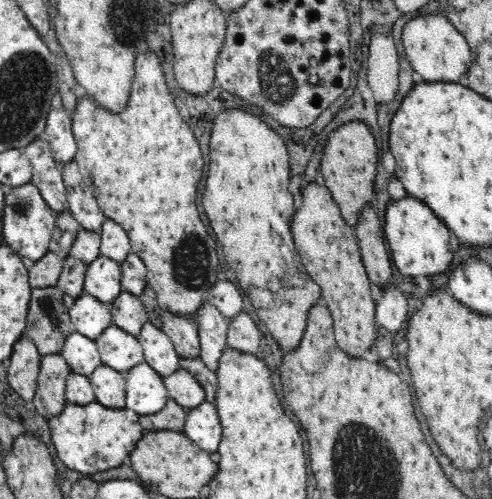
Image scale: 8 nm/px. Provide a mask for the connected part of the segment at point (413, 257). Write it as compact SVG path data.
M410 195L401 200L395 200L385 210L383 232L388 240L391 260L398 271L410 277L411 280L416 276L428 278L451 269L454 251L450 247L448 229L426 203Z

